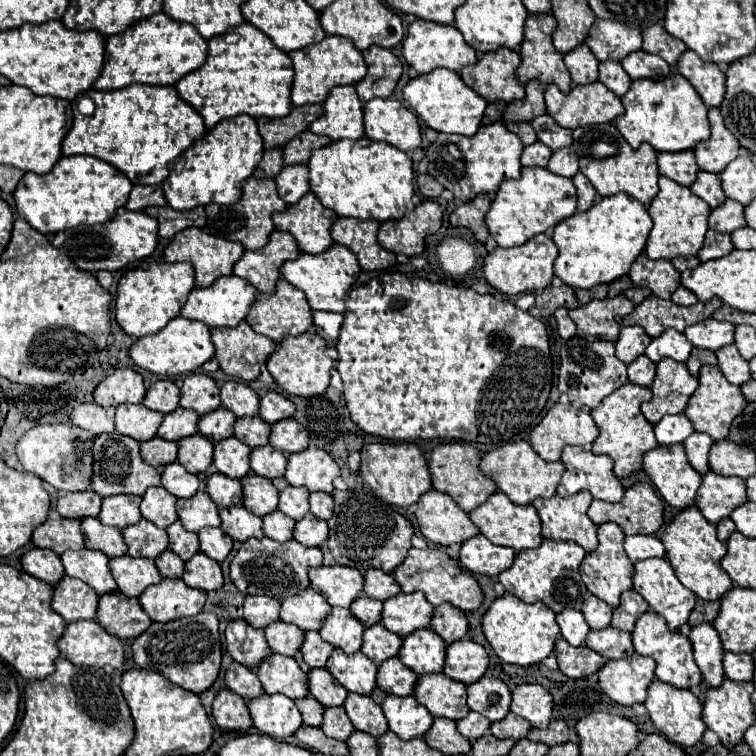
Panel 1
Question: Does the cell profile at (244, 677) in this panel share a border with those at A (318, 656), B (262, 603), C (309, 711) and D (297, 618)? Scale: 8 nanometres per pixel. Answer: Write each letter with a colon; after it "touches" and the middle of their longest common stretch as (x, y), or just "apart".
A: apart
B: apart
C: apart
D: apart

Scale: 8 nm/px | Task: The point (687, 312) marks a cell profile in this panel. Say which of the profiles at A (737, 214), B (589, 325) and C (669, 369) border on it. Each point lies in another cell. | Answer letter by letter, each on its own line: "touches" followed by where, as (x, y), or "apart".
A: apart
B: touches (624, 315)
C: apart

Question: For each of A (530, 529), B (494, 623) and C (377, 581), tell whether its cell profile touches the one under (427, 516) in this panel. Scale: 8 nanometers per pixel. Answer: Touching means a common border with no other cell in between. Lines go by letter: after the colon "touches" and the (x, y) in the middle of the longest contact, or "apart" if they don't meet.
A: touches (473, 523)
B: apart
C: apart

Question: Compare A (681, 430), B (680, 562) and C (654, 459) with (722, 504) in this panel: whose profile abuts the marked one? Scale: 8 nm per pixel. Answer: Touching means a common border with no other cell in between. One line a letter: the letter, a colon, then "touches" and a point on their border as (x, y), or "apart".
A: apart
B: touches (703, 515)
C: touches (698, 489)

